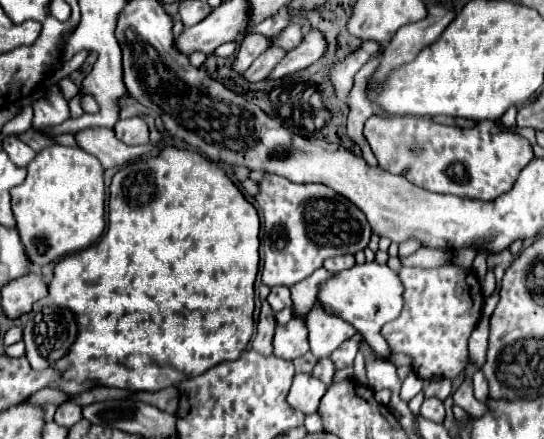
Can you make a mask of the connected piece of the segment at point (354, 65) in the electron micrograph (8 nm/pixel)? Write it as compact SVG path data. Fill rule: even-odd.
M363 41L363 45L361 45L359 51L355 51L355 53L349 55L347 59L343 59L343 61L339 61L339 63L335 63L335 65L331 67L329 79L331 79L333 87L335 87L335 95L337 95L341 101L345 101L345 95L347 95L349 89L353 87L353 75L355 75L355 71L359 71L359 69L369 61L369 57L371 57L373 53L377 53L377 51L381 51L381 45L377 42Z

